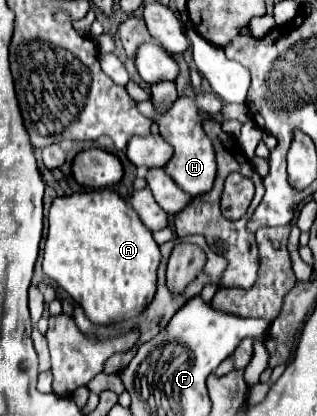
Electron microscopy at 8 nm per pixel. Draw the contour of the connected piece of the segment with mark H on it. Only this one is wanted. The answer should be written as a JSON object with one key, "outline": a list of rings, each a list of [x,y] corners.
{"outline":[[[199,92],[193,96],[177,98],[175,104],[165,112],[165,116],[161,116],[161,120],[156,120],[163,140],[175,148],[173,158],[165,166],[165,172],[191,196],[201,196],[213,188],[213,180],[217,174],[215,150],[201,122],[203,122],[203,114],[219,114],[221,108],[223,108],[221,98],[215,93]]]}

